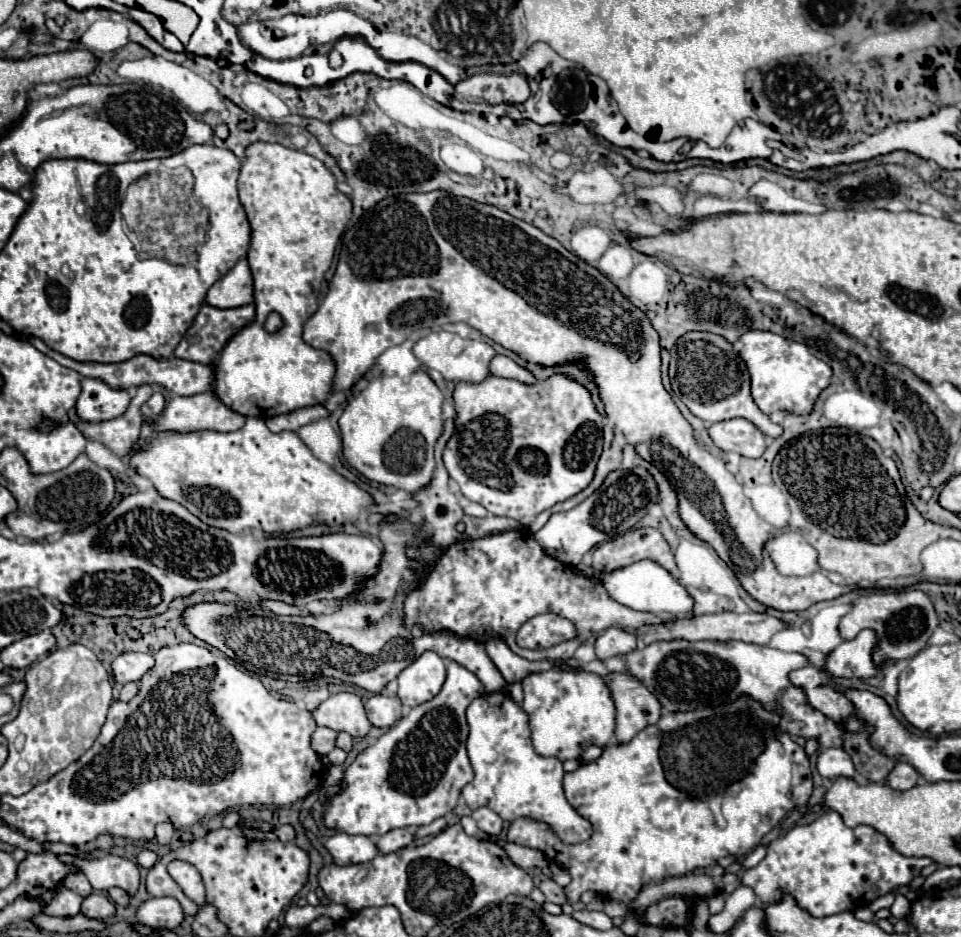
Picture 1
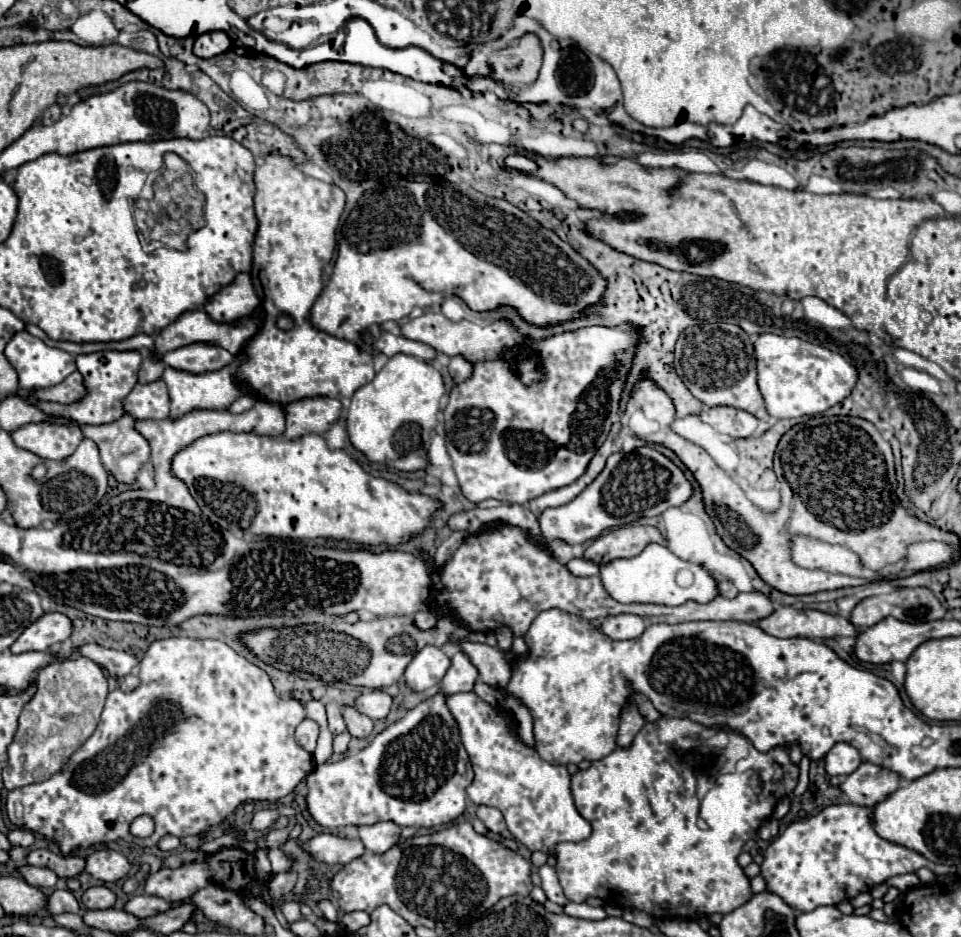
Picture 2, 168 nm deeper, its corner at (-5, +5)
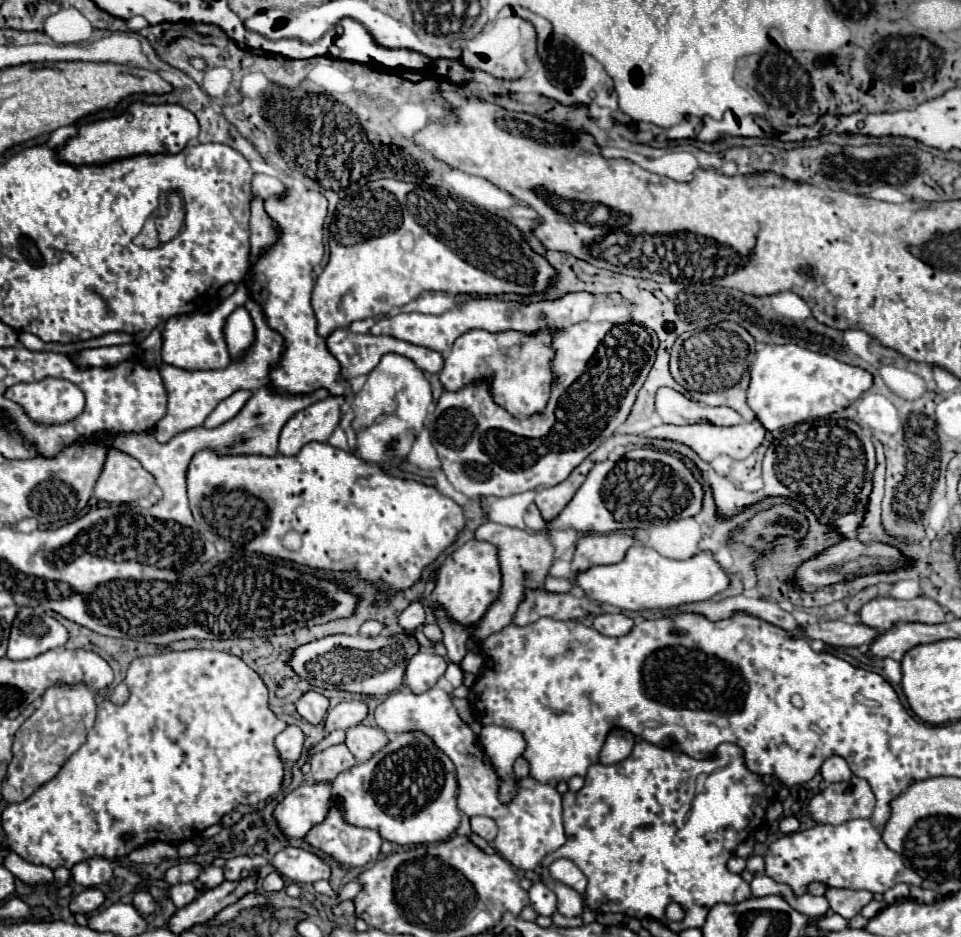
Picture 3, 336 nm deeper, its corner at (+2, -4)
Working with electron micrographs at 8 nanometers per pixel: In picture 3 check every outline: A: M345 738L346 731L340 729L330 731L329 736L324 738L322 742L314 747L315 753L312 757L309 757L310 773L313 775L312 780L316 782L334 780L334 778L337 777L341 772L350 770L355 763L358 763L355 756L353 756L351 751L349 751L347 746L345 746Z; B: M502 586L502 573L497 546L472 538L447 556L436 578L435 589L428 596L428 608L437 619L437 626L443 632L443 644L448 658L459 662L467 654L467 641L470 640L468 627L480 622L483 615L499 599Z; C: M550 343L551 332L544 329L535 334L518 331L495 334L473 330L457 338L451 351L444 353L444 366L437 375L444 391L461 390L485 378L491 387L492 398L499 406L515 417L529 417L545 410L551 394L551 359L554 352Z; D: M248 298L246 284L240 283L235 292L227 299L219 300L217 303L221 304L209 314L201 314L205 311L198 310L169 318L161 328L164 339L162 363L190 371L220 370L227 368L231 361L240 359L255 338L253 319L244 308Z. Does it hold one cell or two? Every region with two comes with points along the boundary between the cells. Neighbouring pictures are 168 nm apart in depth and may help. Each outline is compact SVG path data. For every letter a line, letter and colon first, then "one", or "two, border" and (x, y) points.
A: two, border (343, 743), (336, 743), (315, 752)
B: two, border (429, 602), (437, 602), (459, 623), (467, 627)
C: one
D: two, border (243, 306), (239, 305), (224, 320), (222, 325), (223, 339), (232, 360)

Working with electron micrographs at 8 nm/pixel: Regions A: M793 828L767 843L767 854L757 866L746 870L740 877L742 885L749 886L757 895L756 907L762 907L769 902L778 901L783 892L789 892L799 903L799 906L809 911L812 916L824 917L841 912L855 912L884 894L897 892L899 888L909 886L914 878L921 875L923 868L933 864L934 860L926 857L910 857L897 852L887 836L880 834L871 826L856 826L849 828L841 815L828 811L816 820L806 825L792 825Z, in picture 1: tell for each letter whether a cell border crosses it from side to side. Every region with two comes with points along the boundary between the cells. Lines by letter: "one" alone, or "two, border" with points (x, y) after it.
A: one

